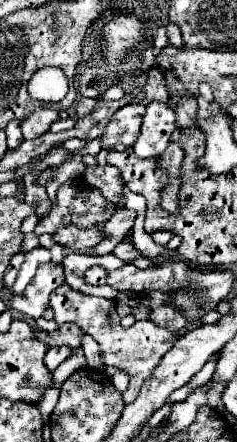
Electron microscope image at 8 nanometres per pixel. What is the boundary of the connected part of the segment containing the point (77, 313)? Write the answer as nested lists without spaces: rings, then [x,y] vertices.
[[[62,284],[52,292],[50,306],[54,308],[54,320],[56,322],[74,322],[80,330],[86,334],[92,334],[94,340],[100,344],[100,358],[108,366],[122,368],[130,374],[130,384],[128,390],[122,394],[124,402],[130,404],[136,400],[142,382],[152,374],[152,370],[158,366],[166,350],[170,350],[176,342],[176,334],[156,326],[154,322],[134,322],[134,326],[124,328],[120,324],[120,316],[114,310],[114,302],[106,298],[96,298],[96,296],[86,296],[82,292],[72,290],[68,284]]]

